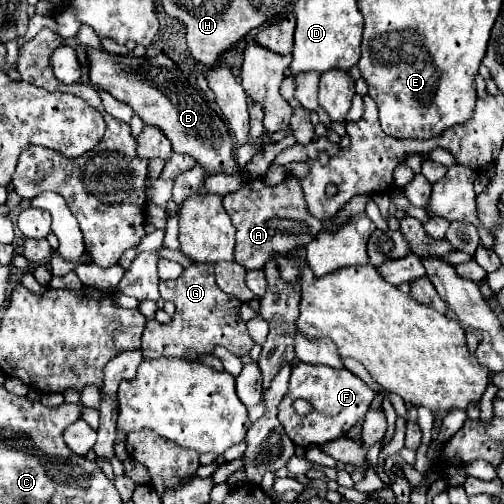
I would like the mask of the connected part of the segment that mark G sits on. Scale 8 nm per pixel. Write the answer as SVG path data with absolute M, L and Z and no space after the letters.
M192 263L178 279L162 281L160 295L176 305L176 313L170 323L158 323L156 319L146 321L142 331L144 357L184 357L198 361L200 355L210 355L216 347L224 347L236 357L244 357L252 349L254 343L246 331L246 323L242 323L238 315L240 301L218 289L212 265Z

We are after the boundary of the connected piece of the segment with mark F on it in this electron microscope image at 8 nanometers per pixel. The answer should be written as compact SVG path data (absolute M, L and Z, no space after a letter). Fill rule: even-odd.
M296 363L292 369L288 393L278 405L278 419L288 433L288 437L296 443L306 447L308 443L324 445L330 441L340 439L346 429L350 429L355 423L363 419L374 399L374 391L354 373L348 369L332 369L324 365L308 365L308 363ZM294 399L308 399L314 407L314 411L306 417L298 417L292 409Z

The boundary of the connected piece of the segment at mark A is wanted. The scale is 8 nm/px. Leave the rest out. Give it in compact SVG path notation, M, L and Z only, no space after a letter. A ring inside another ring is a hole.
M286 175L278 185L266 185L264 177L256 177L246 181L238 191L228 193L224 197L224 209L228 211L234 227L236 227L236 249L234 259L246 269L262 269L270 255L288 255L290 251L304 249L320 231L330 229L332 225L344 225L352 217L362 215L366 205L372 197L370 195L356 195L352 197L334 217L330 219L316 219L306 205L300 181L294 175ZM280 221L292 221L292 231L282 231Z

